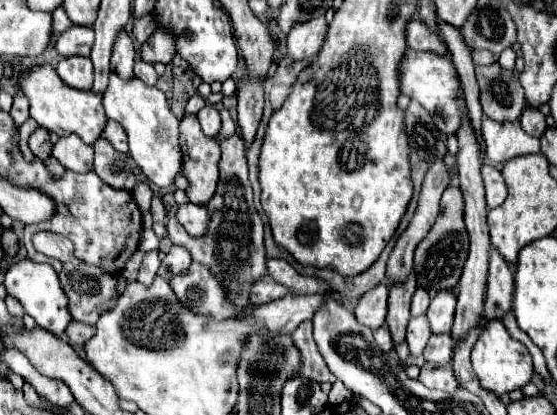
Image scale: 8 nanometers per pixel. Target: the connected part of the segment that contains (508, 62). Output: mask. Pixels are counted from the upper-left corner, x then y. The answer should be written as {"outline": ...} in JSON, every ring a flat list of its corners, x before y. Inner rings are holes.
{"outline":[[507,48,507,50,501,52,501,56,497,58,499,66,503,66,503,68,507,68,507,70,515,70,515,60,517,60,517,56,515,56,513,48]]}

